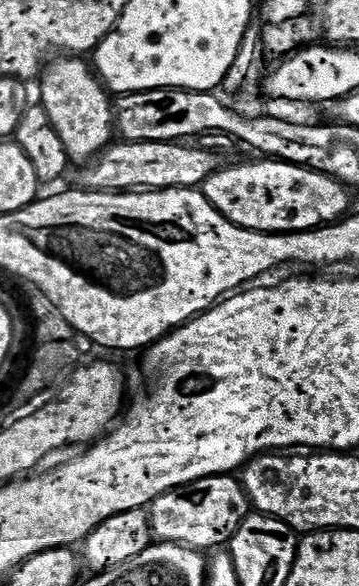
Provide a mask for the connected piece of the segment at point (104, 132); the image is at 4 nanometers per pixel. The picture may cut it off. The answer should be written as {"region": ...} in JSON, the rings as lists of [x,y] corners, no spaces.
{"region":[[[64,55],[59,59],[61,61],[54,62],[52,66],[49,64],[39,78],[38,101],[44,106],[46,115],[50,115],[50,123],[54,123],[54,131],[58,131],[58,139],[62,139],[69,158],[73,162],[88,163],[113,144],[114,101],[96,76],[93,66],[84,62],[87,60],[76,55]]]}

